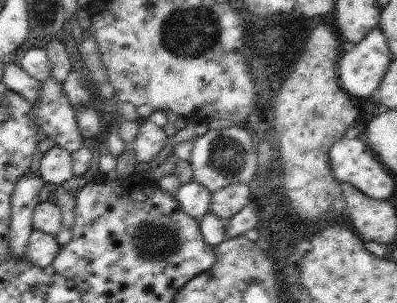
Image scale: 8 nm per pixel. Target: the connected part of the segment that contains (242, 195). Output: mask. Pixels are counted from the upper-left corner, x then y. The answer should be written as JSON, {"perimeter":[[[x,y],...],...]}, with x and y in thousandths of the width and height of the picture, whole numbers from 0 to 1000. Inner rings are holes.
{"perimeter":[[[579,607],[569,620],[554,620],[534,640],[529,660],[529,700],[579,726],[589,706],[599,706],[615,680],[630,673],[630,614],[625,607]]]}

